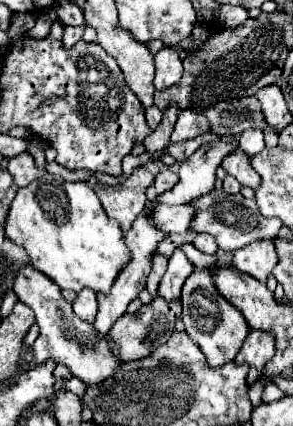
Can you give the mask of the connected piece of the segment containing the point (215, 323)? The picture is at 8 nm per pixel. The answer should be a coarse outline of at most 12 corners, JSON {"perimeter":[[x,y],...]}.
{"perimeter":[[208,270],[182,288],[182,322],[208,366],[232,362],[250,328]]}

